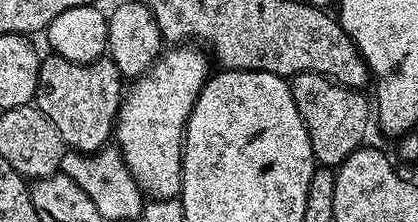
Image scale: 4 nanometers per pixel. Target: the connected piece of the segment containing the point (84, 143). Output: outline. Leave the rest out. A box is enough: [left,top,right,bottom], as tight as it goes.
[34,55,121,153]

